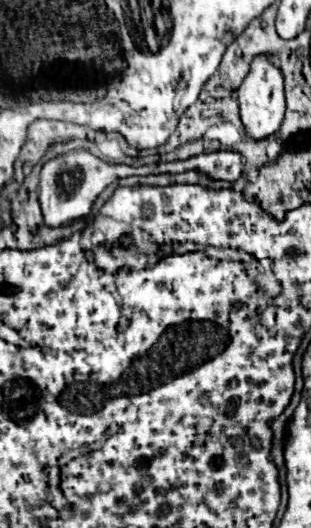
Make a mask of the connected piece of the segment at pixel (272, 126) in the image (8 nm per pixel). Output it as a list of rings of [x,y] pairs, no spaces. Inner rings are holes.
[[[256,55],[252,59],[250,71],[238,89],[238,101],[240,101],[240,117],[242,117],[242,123],[250,137],[264,139],[278,131],[278,127],[284,119],[284,109],[286,109],[284,77],[268,55]]]

